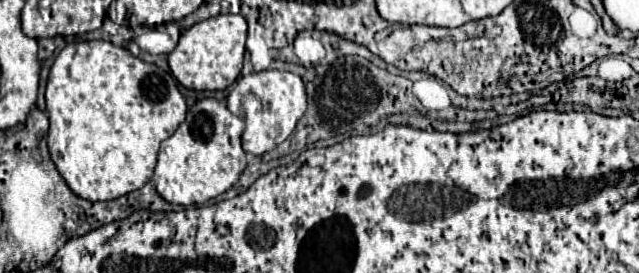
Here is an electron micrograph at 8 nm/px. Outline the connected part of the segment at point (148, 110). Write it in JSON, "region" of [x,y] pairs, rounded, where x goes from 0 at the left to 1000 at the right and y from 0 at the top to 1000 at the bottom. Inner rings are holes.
{"region":[[[125,150],[125,158],[110,158],[103,165],[94,201],[88,209],[81,253],[78,253],[78,282],[75,282],[75,319],[72,319],[72,407],[78,429],[78,487],[75,487],[75,546],[81,568],[81,590],[91,619],[91,634],[100,648],[100,663],[106,670],[106,685],[128,729],[138,736],[172,736],[182,722],[191,722],[203,700],[222,692],[235,648],[241,641],[241,612],[244,612],[244,568],[247,568],[247,538],[257,509],[263,509],[275,465],[291,436],[291,370],[285,355],[285,341],[279,333],[275,289],[263,267],[254,260],[250,245],[238,238],[238,231],[225,231],[222,216],[210,209],[200,179],[185,172],[172,150]]]}

